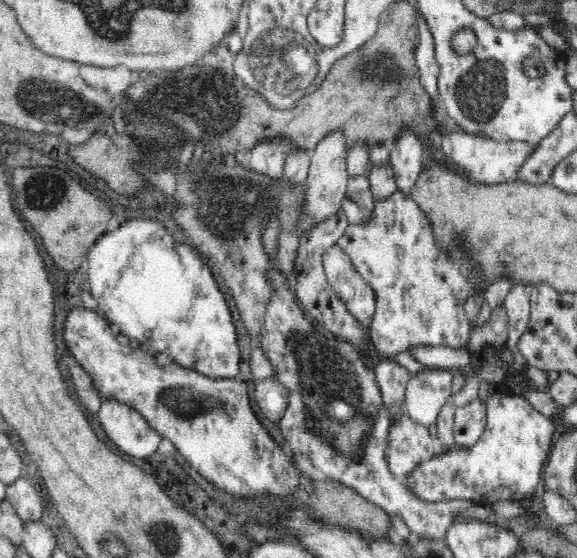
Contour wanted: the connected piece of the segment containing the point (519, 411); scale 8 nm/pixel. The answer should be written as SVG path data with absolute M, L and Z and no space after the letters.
M503 387L487 397L486 423L481 437L468 448L453 446L420 463L404 479L408 490L429 503L469 499L474 504L494 501L524 501L535 493L541 467L548 461L555 422L537 411L515 389Z

